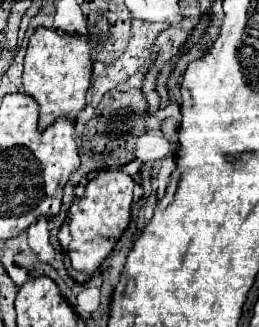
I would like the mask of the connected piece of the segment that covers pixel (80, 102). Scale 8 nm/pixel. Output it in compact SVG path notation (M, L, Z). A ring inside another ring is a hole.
M100 16L92 34L66 34L54 28L36 28L24 58L24 92L40 104L38 128L50 126L58 116L66 114L76 118L80 108L86 104L86 92L90 88L92 64L98 56L98 46L106 46L110 38L110 22Z

